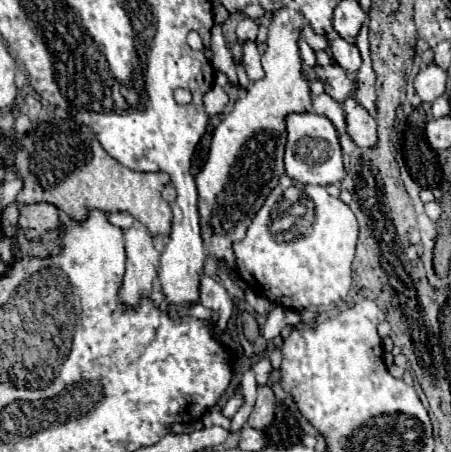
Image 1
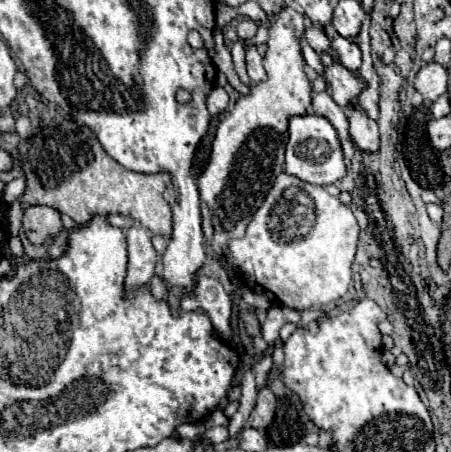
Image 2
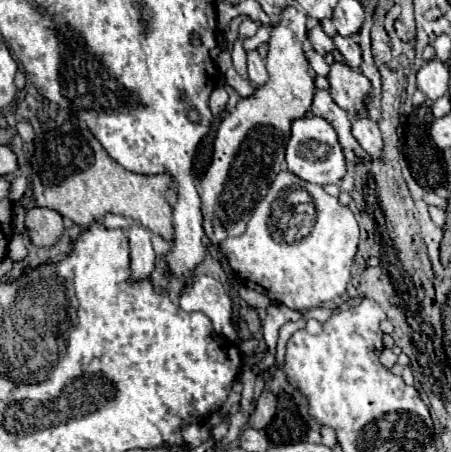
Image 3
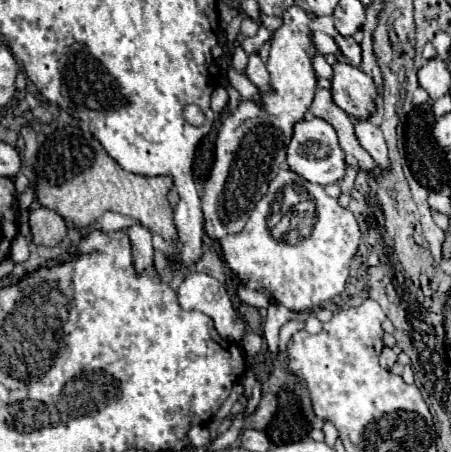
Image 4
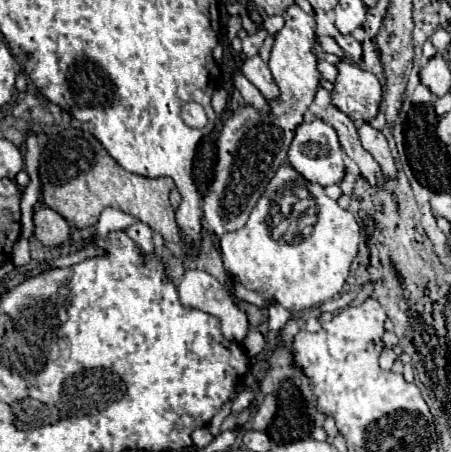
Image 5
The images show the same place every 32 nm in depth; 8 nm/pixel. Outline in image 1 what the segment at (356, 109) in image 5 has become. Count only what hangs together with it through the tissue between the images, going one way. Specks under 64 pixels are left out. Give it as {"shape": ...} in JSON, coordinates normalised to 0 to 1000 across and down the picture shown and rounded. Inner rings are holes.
{"shape":[[[749,142],[701,150],[696,159],[701,173],[718,181],[723,208],[732,208],[749,230],[763,230],[763,221],[789,204],[789,177],[776,173]]]}

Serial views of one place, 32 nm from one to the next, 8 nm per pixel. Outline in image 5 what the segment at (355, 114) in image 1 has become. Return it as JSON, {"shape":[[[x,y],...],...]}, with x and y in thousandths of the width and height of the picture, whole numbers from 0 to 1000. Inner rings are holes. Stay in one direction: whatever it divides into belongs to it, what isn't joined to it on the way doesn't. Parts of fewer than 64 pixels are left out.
{"shape":[[[807,274],[794,283],[794,296],[798,296],[798,310],[803,310],[803,323],[829,345],[829,354],[847,367],[847,381],[856,394],[878,394],[882,389],[882,376],[878,376],[878,358],[874,358],[874,345],[865,336],[865,323],[860,323],[860,310],[851,305],[847,292],[829,288],[820,274]]]}

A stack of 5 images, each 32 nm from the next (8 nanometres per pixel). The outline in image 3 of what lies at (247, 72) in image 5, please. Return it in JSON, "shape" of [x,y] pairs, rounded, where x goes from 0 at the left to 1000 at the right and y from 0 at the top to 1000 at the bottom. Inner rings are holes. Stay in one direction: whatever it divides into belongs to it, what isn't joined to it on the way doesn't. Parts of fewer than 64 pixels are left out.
{"shape":[[[568,111],[550,115],[550,173],[568,190],[585,190],[590,177],[594,177],[594,159],[590,159],[585,133],[576,128],[576,119]]]}

